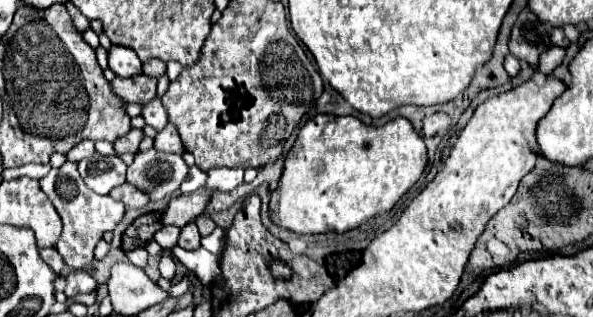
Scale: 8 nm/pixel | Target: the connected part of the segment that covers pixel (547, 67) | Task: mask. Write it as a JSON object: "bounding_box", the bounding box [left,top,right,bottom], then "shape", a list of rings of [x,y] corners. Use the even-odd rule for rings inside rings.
{"bounding_box":[536,46,564,74],"shape":[[[552,46],[550,50],[546,50],[542,56],[540,56],[540,62],[536,66],[536,70],[540,74],[550,74],[556,66],[562,64],[562,58],[564,58],[564,50],[558,48],[558,46]]]}

